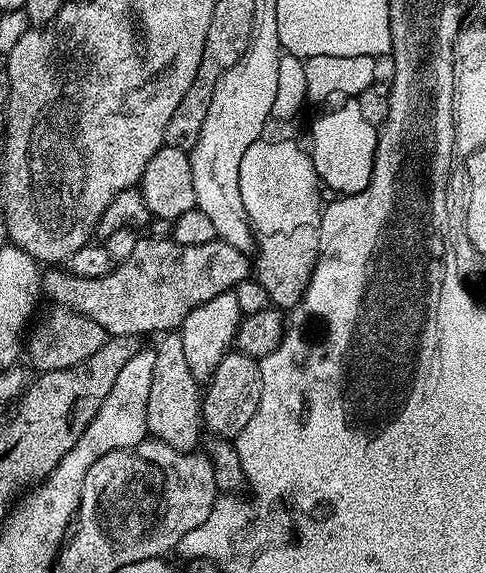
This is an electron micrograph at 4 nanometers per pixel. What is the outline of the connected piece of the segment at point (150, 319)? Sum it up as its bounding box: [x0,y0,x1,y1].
[42,238,250,338]

